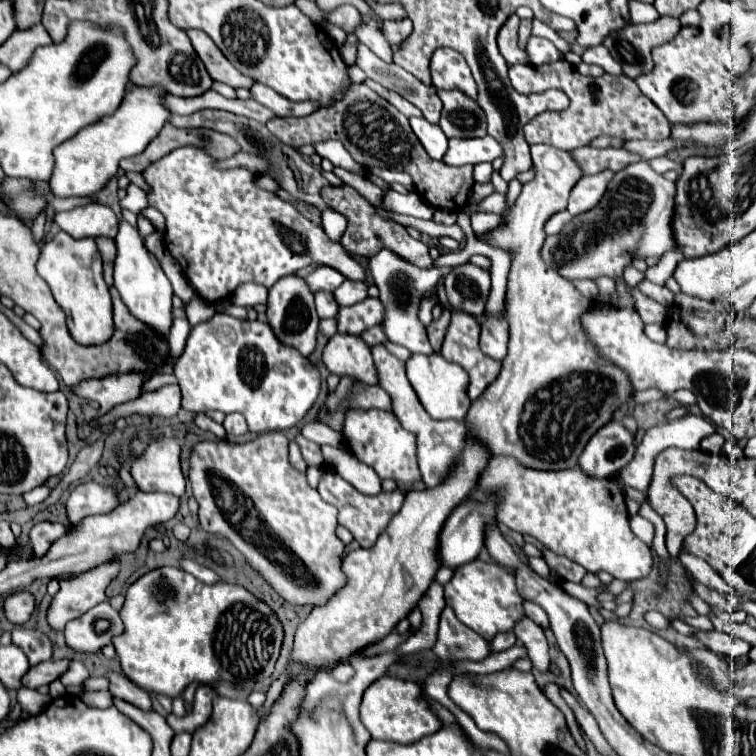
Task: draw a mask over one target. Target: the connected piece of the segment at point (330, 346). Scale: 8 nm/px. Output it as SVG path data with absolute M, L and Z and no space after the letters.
M335 334L323 348L323 364L335 376L351 376L365 384L377 384L377 368L369 346L357 336Z

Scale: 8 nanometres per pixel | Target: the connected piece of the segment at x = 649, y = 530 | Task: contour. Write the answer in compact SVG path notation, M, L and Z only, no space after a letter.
M639 514L631 516L631 530L633 530L633 534L637 534L645 544L651 546L651 542L653 542L653 524L651 524L649 520L645 520L645 518L639 516Z

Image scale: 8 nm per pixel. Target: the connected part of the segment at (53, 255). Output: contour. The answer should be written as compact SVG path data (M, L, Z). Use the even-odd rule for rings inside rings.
M59 232L43 244L41 258L37 262L39 276L49 284L55 302L65 312L69 334L81 346L105 344L113 336L113 318L111 318L111 296L109 288L103 282L101 272L101 254L93 238L75 240L65 232Z

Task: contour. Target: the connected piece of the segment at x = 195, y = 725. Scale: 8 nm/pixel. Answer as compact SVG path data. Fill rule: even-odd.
M201 686L197 688L195 692L195 700L193 700L193 708L185 714L185 716L175 716L175 714L169 714L167 716L167 722L169 726L179 734L179 732L189 732L193 734L195 730L199 730L211 716L211 700L213 700L215 692L207 686Z

